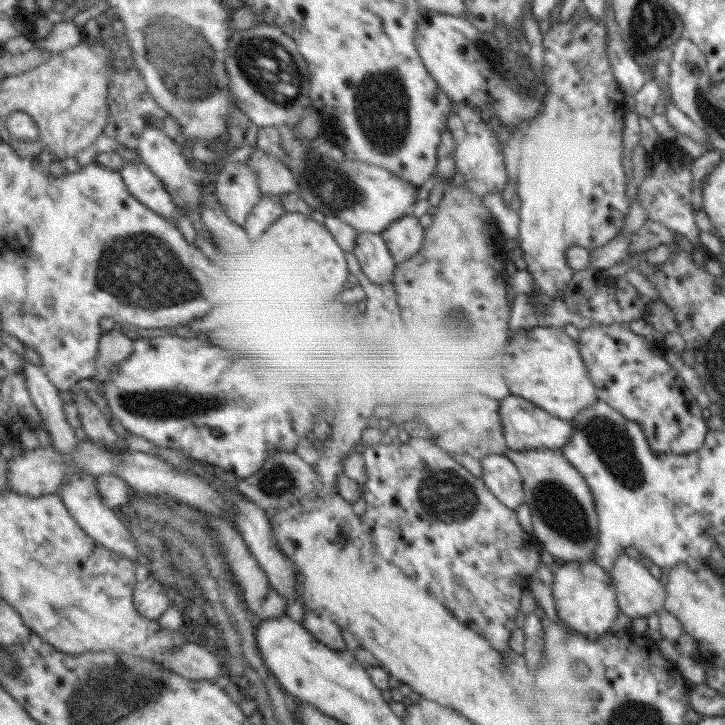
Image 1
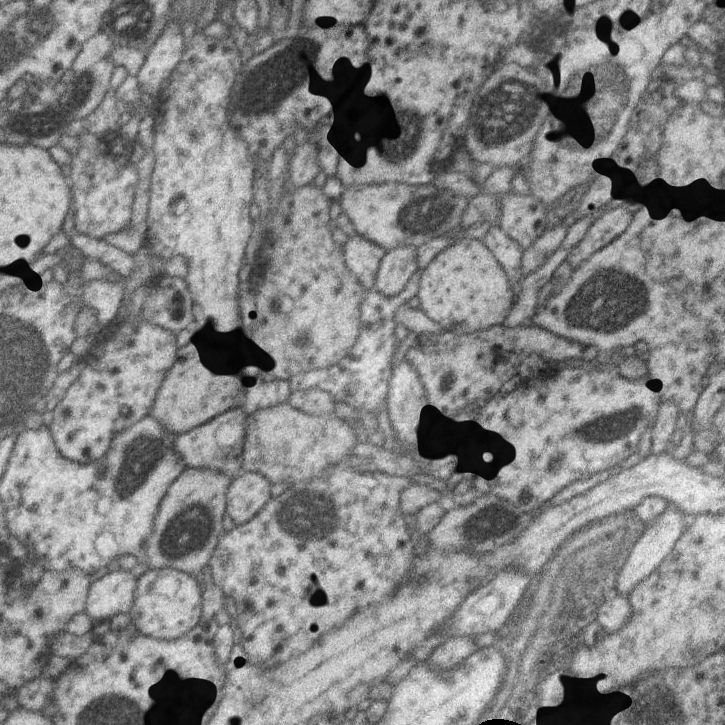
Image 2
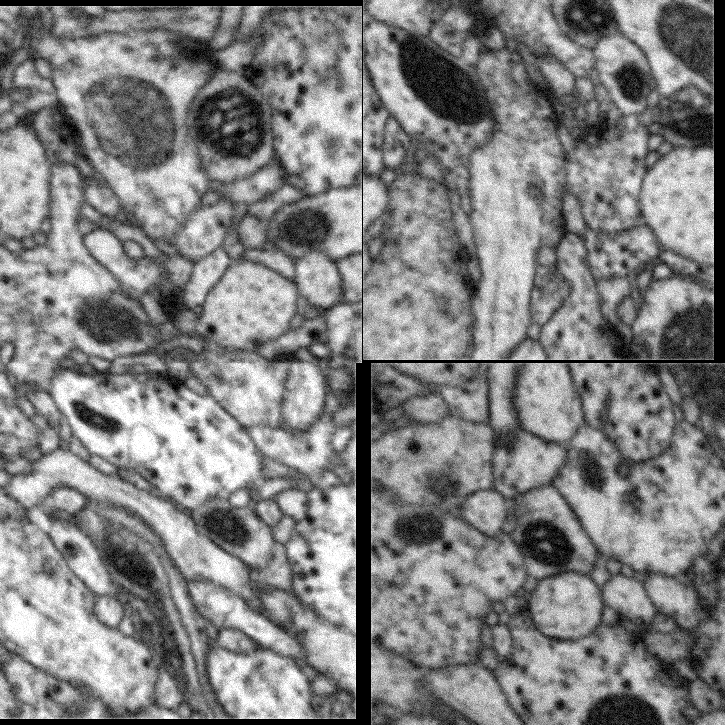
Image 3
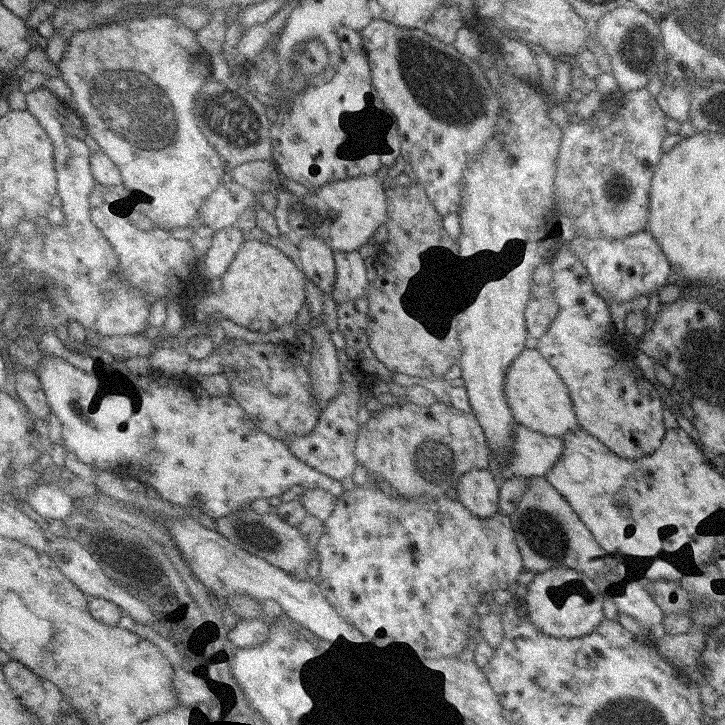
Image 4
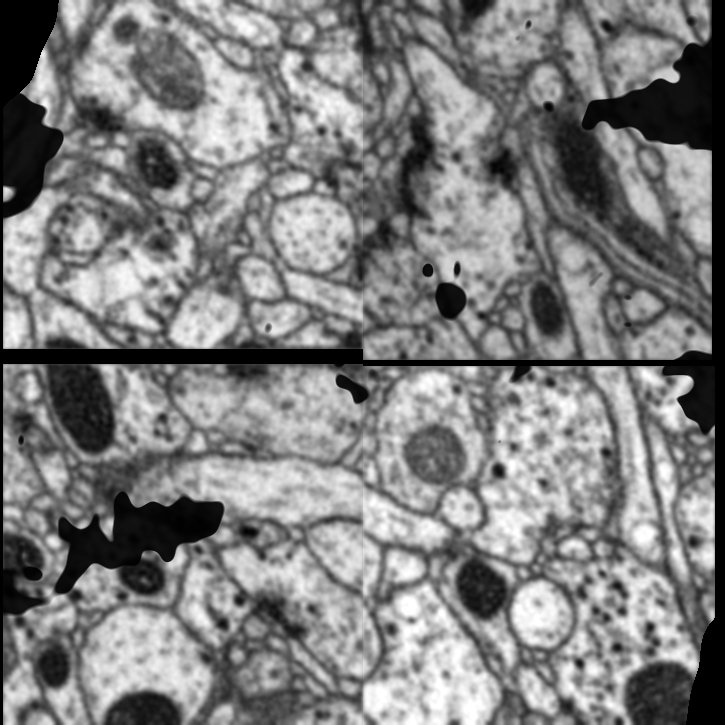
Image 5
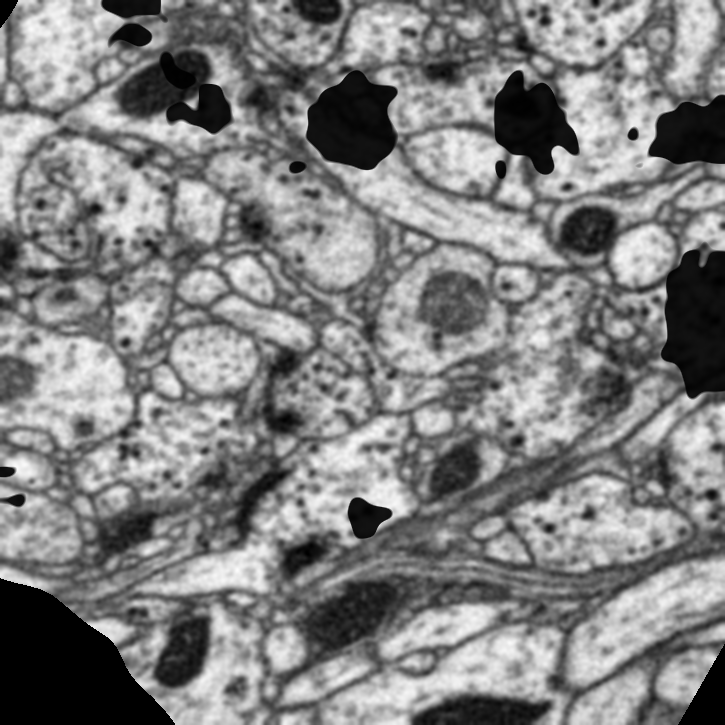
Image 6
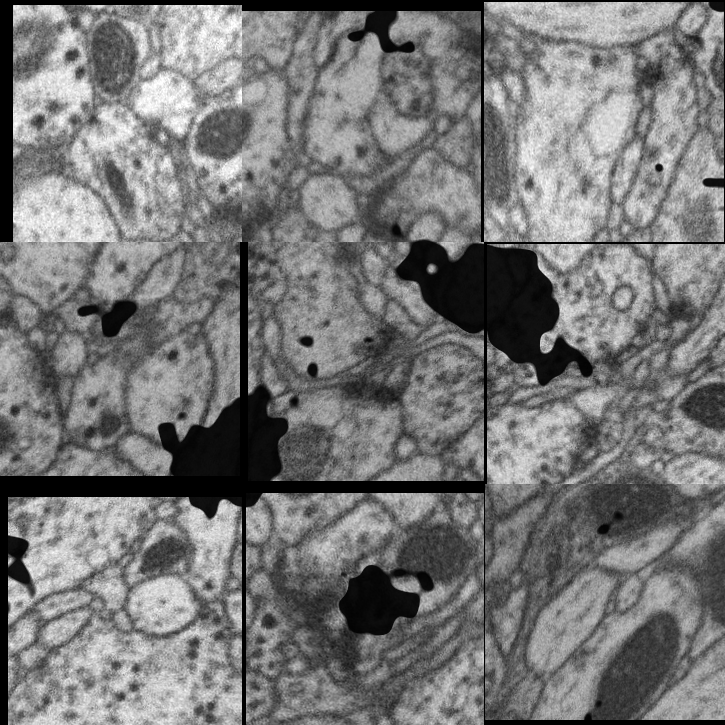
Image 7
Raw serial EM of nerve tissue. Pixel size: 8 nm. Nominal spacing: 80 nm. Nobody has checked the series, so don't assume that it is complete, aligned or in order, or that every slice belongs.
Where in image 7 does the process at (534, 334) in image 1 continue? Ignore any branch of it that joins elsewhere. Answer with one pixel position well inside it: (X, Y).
(169, 391)

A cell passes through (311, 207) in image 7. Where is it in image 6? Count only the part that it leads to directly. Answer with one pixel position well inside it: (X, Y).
(199, 208)

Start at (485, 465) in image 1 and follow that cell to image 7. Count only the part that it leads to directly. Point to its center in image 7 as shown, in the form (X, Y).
(253, 523)

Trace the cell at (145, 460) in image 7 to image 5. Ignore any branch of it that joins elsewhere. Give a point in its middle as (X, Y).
(403, 566)

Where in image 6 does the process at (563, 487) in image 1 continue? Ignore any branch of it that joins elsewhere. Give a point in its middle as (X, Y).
(582, 230)

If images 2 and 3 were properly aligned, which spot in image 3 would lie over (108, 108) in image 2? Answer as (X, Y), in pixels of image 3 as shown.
(609, 109)

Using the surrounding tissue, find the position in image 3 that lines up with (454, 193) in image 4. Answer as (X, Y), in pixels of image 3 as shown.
(468, 181)

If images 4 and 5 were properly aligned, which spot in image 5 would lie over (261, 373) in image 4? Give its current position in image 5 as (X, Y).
(380, 259)

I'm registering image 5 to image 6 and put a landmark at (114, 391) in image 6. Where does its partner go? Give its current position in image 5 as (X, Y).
(258, 139)

